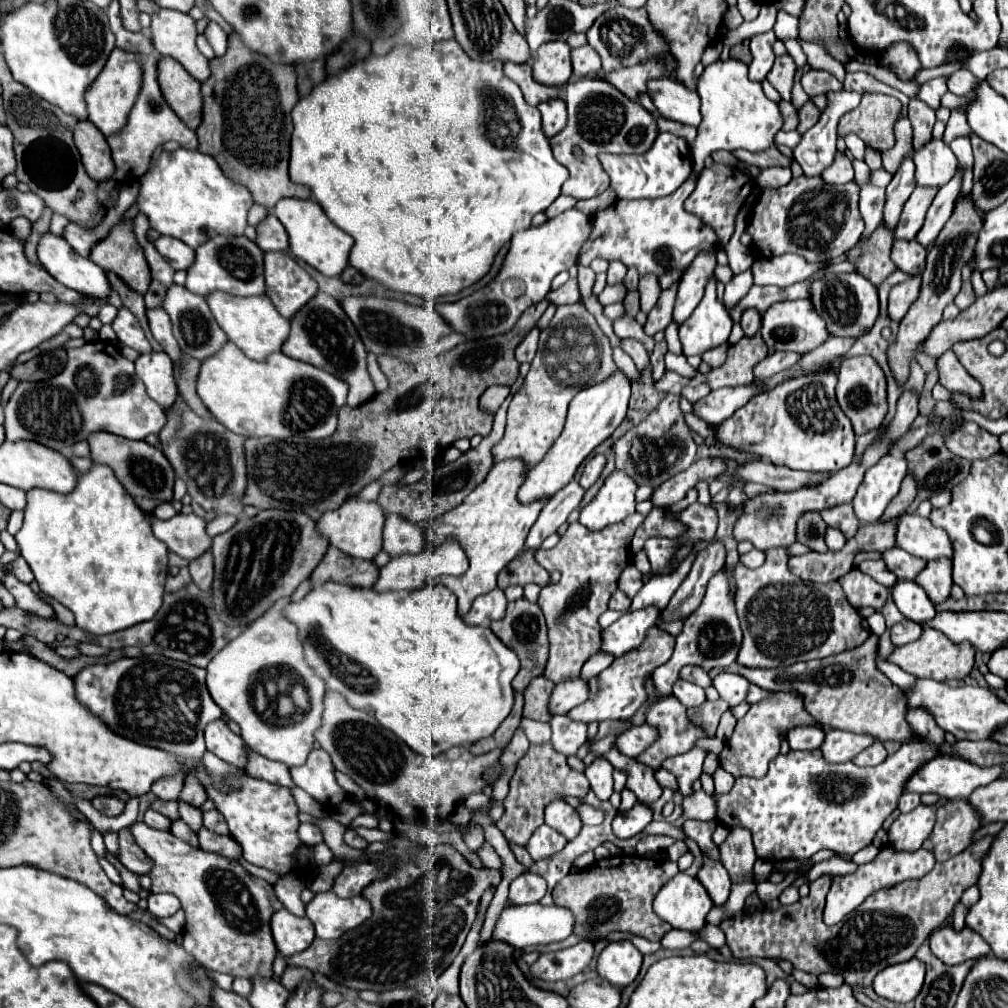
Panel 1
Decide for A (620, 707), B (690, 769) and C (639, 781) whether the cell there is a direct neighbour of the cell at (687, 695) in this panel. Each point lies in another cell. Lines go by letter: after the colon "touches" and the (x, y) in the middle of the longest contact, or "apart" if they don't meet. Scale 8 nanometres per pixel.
A: apart
B: apart
C: apart

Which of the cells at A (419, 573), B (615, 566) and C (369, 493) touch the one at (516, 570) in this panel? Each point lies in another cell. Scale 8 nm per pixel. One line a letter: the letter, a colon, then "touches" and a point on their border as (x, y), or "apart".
A: apart
B: touches (540, 563)
C: apart

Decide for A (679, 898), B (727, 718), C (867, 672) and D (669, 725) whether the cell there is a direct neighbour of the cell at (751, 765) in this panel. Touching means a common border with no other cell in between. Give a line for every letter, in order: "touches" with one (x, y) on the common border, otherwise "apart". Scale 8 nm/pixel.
A: apart
B: touches (733, 731)
C: touches (802, 703)
D: apart

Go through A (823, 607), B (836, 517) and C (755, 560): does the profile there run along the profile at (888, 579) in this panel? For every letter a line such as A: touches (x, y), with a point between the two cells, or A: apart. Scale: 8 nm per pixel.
A: apart
B: apart
C: apart

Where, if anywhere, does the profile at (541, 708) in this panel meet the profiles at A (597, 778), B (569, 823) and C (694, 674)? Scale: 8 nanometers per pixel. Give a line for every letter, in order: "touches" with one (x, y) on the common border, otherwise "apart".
A: apart
B: apart
C: apart

